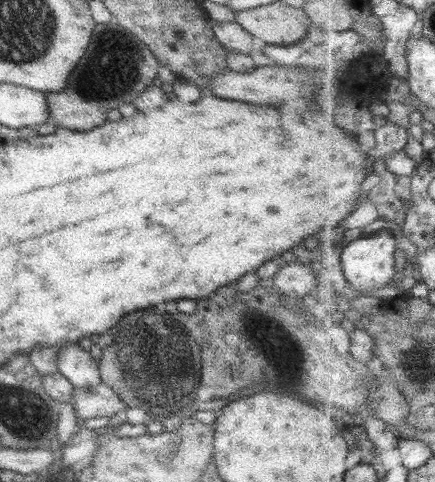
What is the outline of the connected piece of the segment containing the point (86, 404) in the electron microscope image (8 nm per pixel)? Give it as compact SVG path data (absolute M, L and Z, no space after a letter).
M98 382L94 388L74 388L74 392L72 392L71 405L74 407L76 417L83 421L100 416L112 417L115 413L118 413L118 411L126 411L128 409L128 405L122 403L118 395L116 395L116 393L114 393L114 391L112 391L112 389L110 389L110 387L108 387L104 382Z

